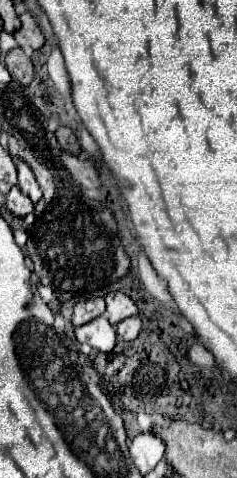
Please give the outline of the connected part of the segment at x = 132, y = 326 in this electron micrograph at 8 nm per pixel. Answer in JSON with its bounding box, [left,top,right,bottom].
[117,316,141,340]

